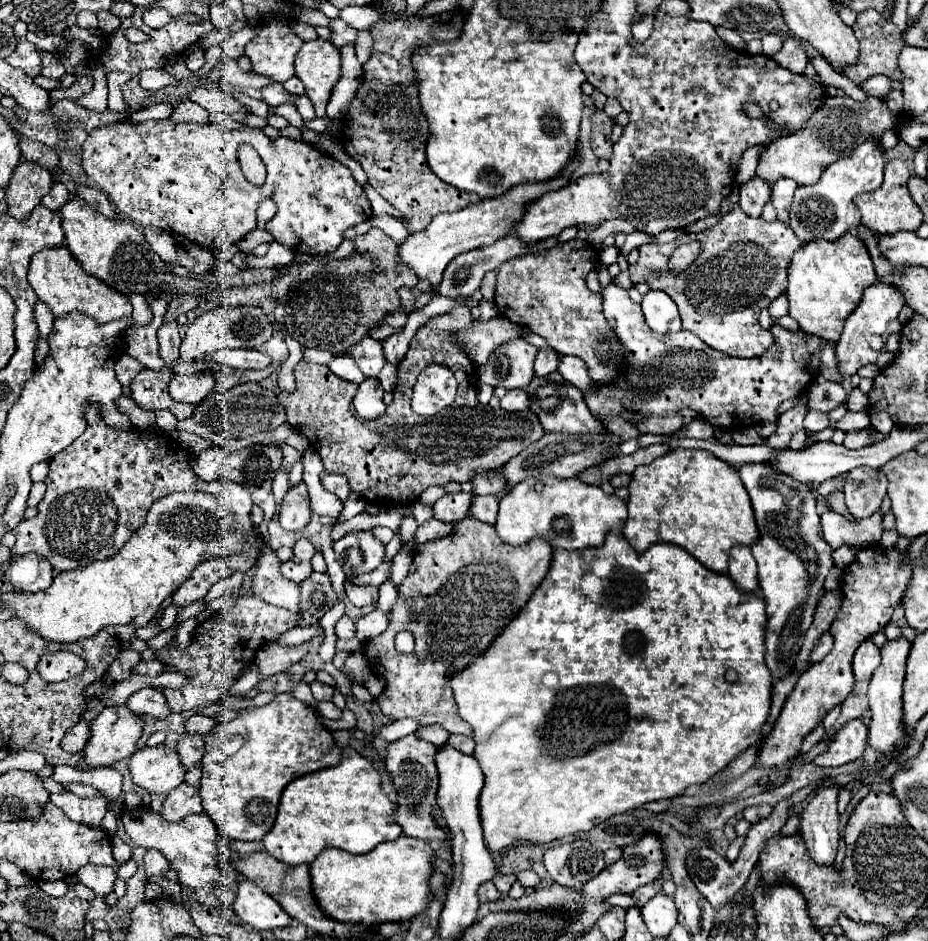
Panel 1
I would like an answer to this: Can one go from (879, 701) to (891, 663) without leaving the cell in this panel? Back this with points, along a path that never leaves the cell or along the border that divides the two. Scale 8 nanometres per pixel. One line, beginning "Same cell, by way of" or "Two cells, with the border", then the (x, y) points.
Same cell, by way of (887, 683)

